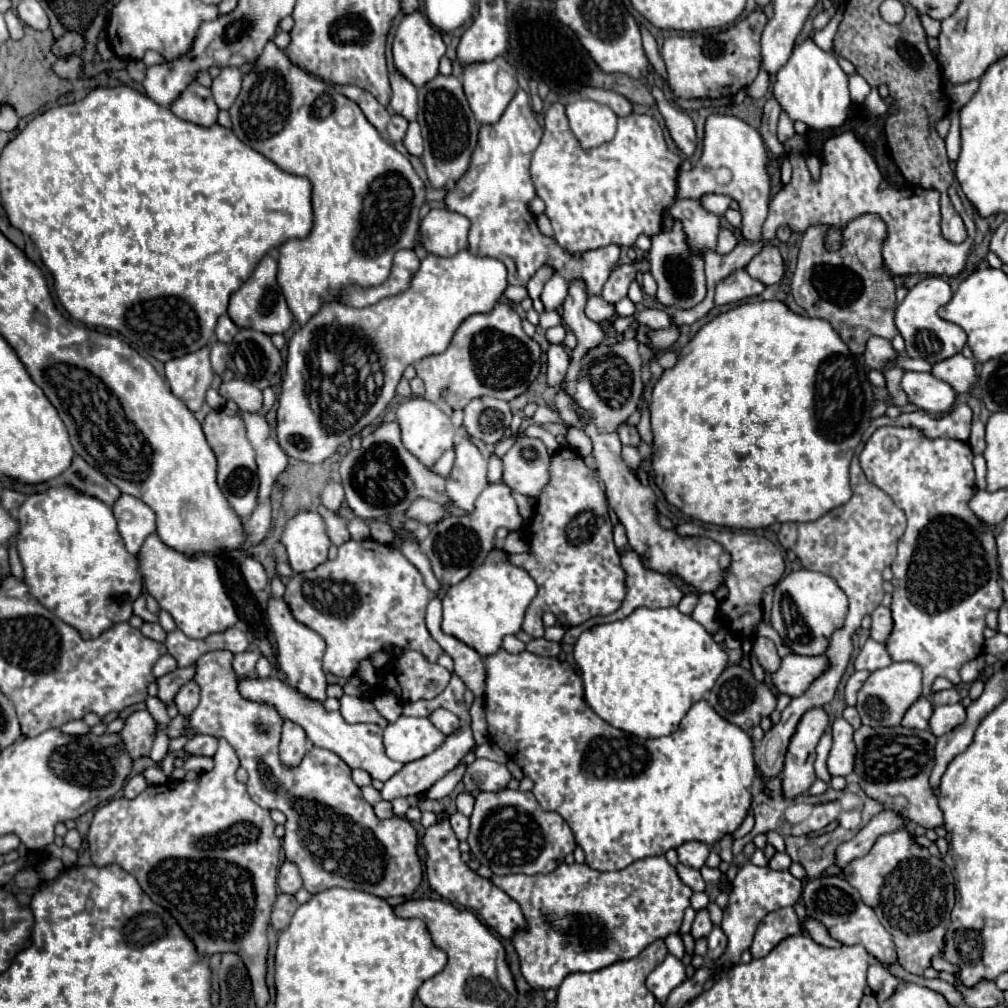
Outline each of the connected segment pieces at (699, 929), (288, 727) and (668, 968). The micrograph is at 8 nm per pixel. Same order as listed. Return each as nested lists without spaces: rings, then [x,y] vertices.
[[[701,909],[701,911],[697,913],[697,917],[695,917],[695,921],[693,921],[693,929],[691,929],[693,939],[699,941],[699,939],[707,937],[709,931],[711,931],[711,927],[713,927],[713,923],[711,923],[711,919],[709,919],[707,909]]]
[[[285,721],[283,725],[283,735],[281,735],[281,745],[279,745],[279,757],[281,763],[291,769],[297,767],[301,763],[301,759],[305,757],[309,749],[309,741],[305,731],[293,723],[293,721]]]
[[[667,955],[665,961],[647,977],[647,989],[657,997],[657,1001],[665,1003],[667,995],[683,981],[685,981],[683,963],[677,957]]]

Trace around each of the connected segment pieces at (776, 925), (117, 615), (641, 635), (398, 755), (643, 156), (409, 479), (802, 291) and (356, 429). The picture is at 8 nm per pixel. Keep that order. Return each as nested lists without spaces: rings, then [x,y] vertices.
[[[783,907],[773,913],[769,913],[763,923],[759,923],[753,945],[751,945],[751,955],[755,959],[765,957],[775,945],[779,945],[783,939],[799,935],[801,925],[797,919],[797,913],[793,907]]]
[[[61,485],[51,487],[45,493],[35,493],[25,499],[17,511],[19,531],[17,531],[17,551],[25,571],[25,585],[39,603],[53,611],[61,621],[81,631],[85,639],[101,635],[113,623],[127,621],[133,611],[131,605],[139,597],[143,583],[137,571],[137,557],[131,555],[117,531],[113,511],[103,501],[77,493],[75,489]]]
[[[641,607],[621,621],[597,625],[581,633],[575,643],[575,663],[583,679],[585,703],[609,725],[643,739],[651,739],[671,735],[679,727],[689,707],[711,691],[715,679],[727,665],[727,653],[697,621],[693,621],[689,615],[679,613],[677,607]]]
[[[401,715],[395,723],[383,729],[383,745],[391,759],[399,763],[417,761],[433,753],[445,735],[425,717],[405,717]]]
[[[555,103],[549,111],[545,111],[543,139],[531,159],[531,179],[537,197],[545,201],[545,213],[551,219],[555,241],[571,253],[581,253],[611,243],[631,247],[641,233],[649,237],[659,233],[663,211],[675,201],[679,163],[681,157],[667,149],[659,123],[649,115],[633,113],[629,117],[621,117],[617,123],[617,133],[611,141],[595,149],[581,149],[569,131],[565,107]]]
[[[385,421],[375,431],[365,435],[361,449],[343,457],[339,473],[345,499],[353,513],[361,519],[385,519],[393,513],[403,513],[419,497],[441,505],[451,503],[445,495],[445,477],[433,473],[403,447],[397,421]]]
[[[863,215],[855,221],[851,221],[847,225],[847,229],[843,231],[845,243],[839,251],[827,251],[823,247],[823,233],[825,233],[825,227],[815,225],[811,229],[807,229],[807,233],[803,235],[797,269],[795,269],[793,281],[791,281],[791,293],[797,301],[797,305],[801,305],[809,317],[819,317],[819,319],[829,321],[831,327],[835,329],[835,333],[849,347],[849,351],[855,355],[861,355],[869,337],[879,335],[885,339],[893,339],[897,335],[897,327],[893,323],[895,285],[893,285],[893,279],[889,281],[891,275],[883,267],[883,259],[881,259],[881,243],[885,239],[885,225],[877,215]]]
[[[461,251],[453,257],[437,257],[437,255],[427,255],[417,273],[411,277],[411,285],[407,291],[401,291],[399,295],[393,295],[393,297],[385,297],[381,299],[377,305],[369,305],[369,307],[361,307],[361,309],[355,309],[355,307],[349,307],[349,305],[343,305],[343,303],[327,303],[325,307],[321,307],[321,311],[309,319],[307,325],[303,325],[289,341],[289,355],[287,355],[287,363],[285,363],[285,377],[283,377],[283,383],[281,383],[281,395],[279,395],[279,407],[277,407],[277,441],[281,445],[281,449],[293,457],[293,459],[299,459],[299,461],[305,461],[305,463],[323,463],[325,459],[329,459],[333,453],[337,453],[337,449],[349,441],[353,435],[361,433],[367,425],[371,425],[391,403],[391,399],[395,397],[395,387],[405,371],[405,367],[417,363],[419,359],[427,357],[427,355],[435,355],[435,353],[443,353],[453,337],[453,333],[457,331],[459,323],[473,315],[473,313],[487,313],[493,309],[493,305],[499,301],[499,297],[503,295],[507,287],[507,269],[501,261],[497,259],[491,259],[491,257],[477,257],[477,255],[471,255],[469,251]]]

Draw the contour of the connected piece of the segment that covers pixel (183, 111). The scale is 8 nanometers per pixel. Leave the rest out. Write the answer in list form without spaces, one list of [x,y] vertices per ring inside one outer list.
[[[193,81],[181,95],[179,99],[171,105],[171,111],[189,123],[201,125],[201,127],[213,127],[217,123],[217,105],[213,101],[211,89],[199,85]]]

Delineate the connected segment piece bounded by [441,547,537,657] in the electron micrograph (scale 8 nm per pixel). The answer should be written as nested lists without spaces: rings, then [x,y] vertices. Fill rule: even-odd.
[[[495,547],[487,561],[471,571],[467,579],[449,587],[443,597],[443,633],[457,637],[471,649],[475,649],[481,657],[495,653],[501,647],[505,635],[519,633],[525,609],[537,595],[537,585],[529,577],[527,571],[511,565],[505,559],[505,553]]]

